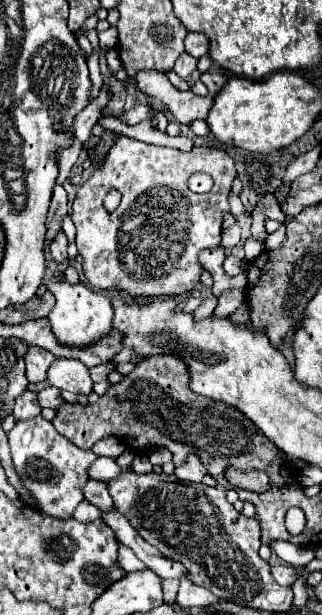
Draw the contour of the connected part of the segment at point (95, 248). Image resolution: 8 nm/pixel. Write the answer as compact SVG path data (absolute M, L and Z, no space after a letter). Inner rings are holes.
M121 136L107 154L103 166L79 186L71 206L71 220L77 226L77 248L83 258L87 286L93 290L125 290L133 298L181 296L193 292L201 284L201 274L205 272L203 264L199 262L199 252L221 246L223 216L231 212L229 192L235 176L237 170L233 158L225 150L195 146L193 150L183 152ZM195 172L213 176L215 186L205 194L189 190L187 182ZM109 190L119 190L123 194L115 212L107 212L103 206L103 198Z

